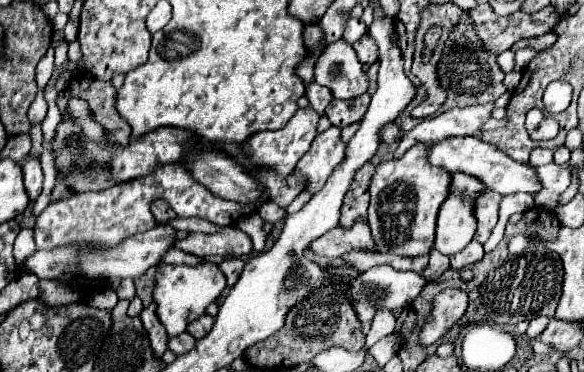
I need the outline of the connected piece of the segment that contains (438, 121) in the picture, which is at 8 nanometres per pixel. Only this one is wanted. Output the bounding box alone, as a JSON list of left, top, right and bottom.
[396,91,513,158]

